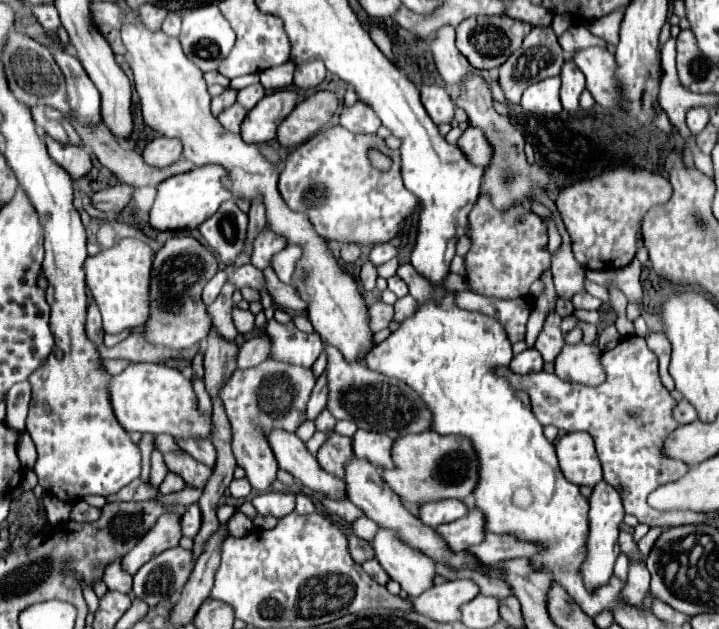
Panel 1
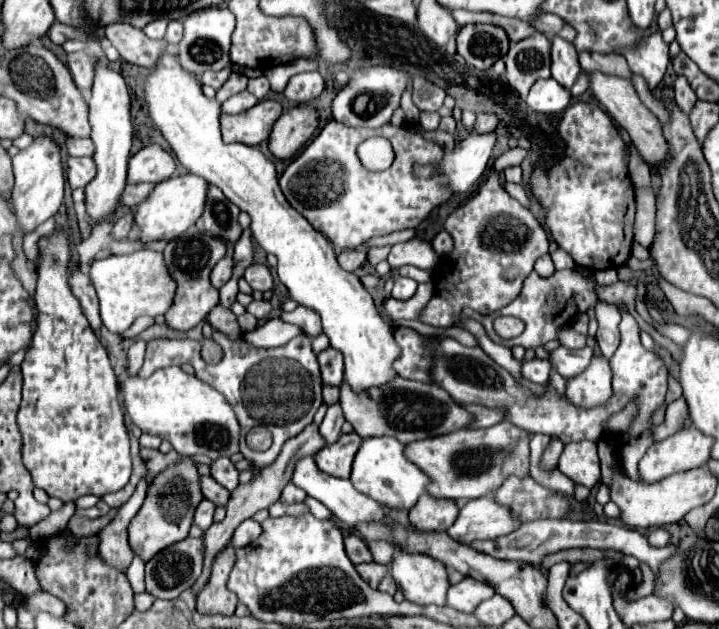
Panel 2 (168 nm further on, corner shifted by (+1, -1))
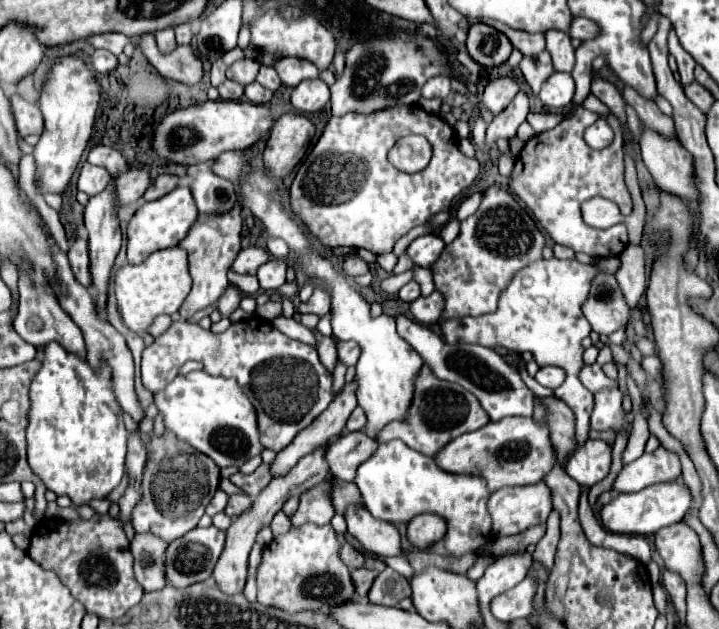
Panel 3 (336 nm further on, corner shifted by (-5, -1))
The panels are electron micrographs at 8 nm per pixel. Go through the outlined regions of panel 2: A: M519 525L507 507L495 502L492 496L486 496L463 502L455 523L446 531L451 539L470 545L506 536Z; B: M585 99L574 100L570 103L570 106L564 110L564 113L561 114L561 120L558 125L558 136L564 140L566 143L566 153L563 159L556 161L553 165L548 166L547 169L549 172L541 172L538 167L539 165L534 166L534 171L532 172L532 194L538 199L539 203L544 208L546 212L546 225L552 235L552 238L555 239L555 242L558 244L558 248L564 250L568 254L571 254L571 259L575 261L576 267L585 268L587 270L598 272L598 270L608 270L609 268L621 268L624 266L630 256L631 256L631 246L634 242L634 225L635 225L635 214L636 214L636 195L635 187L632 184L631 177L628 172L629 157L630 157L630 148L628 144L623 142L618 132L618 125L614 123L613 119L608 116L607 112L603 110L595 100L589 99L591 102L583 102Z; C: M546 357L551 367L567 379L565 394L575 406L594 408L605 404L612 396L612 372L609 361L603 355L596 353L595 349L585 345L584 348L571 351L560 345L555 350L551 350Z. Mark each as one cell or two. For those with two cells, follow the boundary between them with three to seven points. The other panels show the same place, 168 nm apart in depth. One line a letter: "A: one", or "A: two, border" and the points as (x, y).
A: one
B: one
C: two, border (595, 352), (581, 372), (566, 378)

